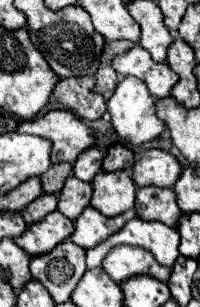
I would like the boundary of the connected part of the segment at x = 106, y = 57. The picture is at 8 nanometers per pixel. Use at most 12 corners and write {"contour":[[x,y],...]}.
{"contour":[[130,41],[106,43],[96,73],[96,91],[106,99],[114,93],[116,53],[132,49]]}

